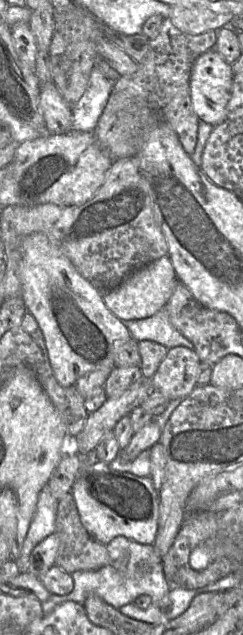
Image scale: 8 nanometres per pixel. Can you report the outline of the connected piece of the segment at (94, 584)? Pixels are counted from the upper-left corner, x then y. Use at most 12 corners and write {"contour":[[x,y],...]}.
{"contour":[[118,536],[109,565],[70,573],[73,591],[51,594],[44,614],[90,593],[118,610],[148,590],[142,565],[161,562],[153,544]]}

